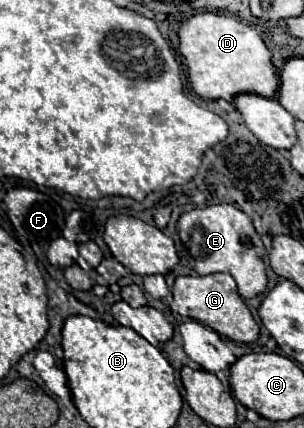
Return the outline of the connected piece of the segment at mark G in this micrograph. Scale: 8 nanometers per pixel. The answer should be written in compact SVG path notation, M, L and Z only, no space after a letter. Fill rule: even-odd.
M230 274L178 276L172 286L172 295L173 301L170 308L180 316L198 320L198 322L210 326L212 330L216 330L218 334L234 340L234 342L250 344L258 338L258 324L252 318L244 300L240 298L240 294L236 290L236 282Z

